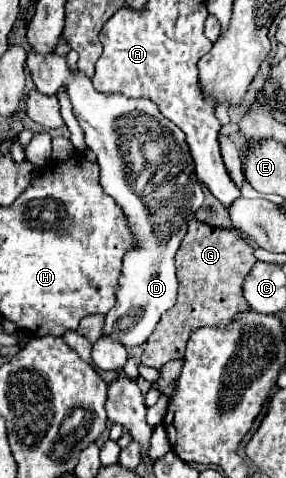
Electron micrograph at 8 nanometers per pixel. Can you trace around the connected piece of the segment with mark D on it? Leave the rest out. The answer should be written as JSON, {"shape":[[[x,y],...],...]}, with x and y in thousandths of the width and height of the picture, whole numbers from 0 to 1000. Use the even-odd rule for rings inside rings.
{"shape":[[[108,105],[94,138],[122,184],[143,197],[234,192],[255,218],[255,238],[297,276],[297,297],[311,314],[339,322],[353,389],[444,456],[444,473],[465,490],[465,519],[430,536],[402,615],[409,632],[367,661],[360,703],[409,707],[444,728],[493,724],[549,682],[556,665],[619,628],[612,531],[654,490],[654,464],[710,427],[710,397],[682,372],[682,343],[668,339],[640,276],[584,251],[528,209],[339,192],[290,151],[269,142],[241,146],[234,113],[213,117],[192,113],[192,105],[136,113]],[[479,314],[500,322],[577,322],[577,343],[528,343],[507,335],[514,347],[479,364]]]}

